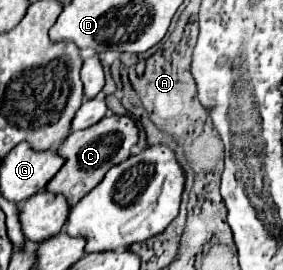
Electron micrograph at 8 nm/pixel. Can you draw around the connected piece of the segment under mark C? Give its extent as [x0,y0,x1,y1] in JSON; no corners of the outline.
[46,113,138,205]

